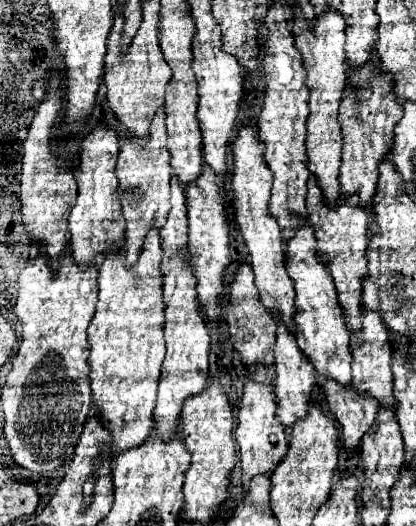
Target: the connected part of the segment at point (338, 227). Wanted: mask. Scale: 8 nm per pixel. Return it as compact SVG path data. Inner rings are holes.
M308 180L308 196L306 196L306 208L308 218L314 228L314 236L318 240L316 254L318 258L328 264L330 276L336 284L338 292L338 304L344 310L344 316L348 318L348 326L352 332L362 330L360 320L360 296L362 296L362 280L368 278L368 260L364 258L368 250L368 232L370 232L370 218L364 208L358 206L358 196L342 198L336 204L336 208L328 208L324 204L324 198L320 194L320 188L316 188L316 180Z

